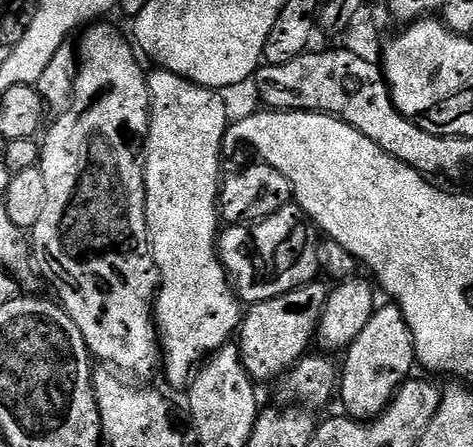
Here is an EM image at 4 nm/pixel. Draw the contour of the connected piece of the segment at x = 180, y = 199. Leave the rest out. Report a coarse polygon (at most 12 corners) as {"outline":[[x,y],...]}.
{"outline":[[151,70],[146,224],[164,375],[244,318],[218,257],[226,103]]}

